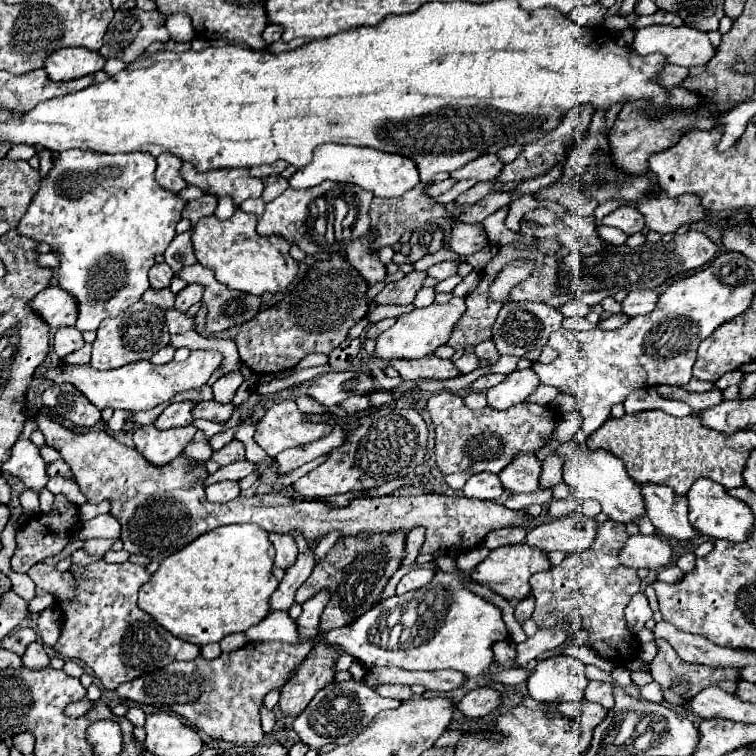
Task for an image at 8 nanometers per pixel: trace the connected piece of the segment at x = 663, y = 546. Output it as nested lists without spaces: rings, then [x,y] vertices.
[[[629,536],[619,552],[621,564],[629,568],[661,568],[667,566],[673,550],[665,536]]]

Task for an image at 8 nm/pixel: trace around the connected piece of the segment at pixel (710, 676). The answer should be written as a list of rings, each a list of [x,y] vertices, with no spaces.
[[[661,640],[661,642],[659,642],[659,652],[657,652],[655,660],[651,662],[651,676],[653,676],[655,682],[661,684],[665,700],[671,702],[673,706],[681,706],[681,704],[685,704],[687,700],[691,700],[699,690],[703,690],[705,686],[711,686],[711,684],[723,688],[725,692],[729,692],[729,690],[735,692],[739,670],[737,670],[737,668],[705,668],[705,666],[701,666],[701,664],[681,662],[681,658],[677,656],[677,652],[671,648],[671,644],[665,644],[665,640]]]

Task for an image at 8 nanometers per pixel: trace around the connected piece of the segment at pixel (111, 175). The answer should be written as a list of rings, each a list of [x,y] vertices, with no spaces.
[[[69,150],[69,152],[61,152],[59,154],[59,162],[53,164],[49,176],[41,182],[41,188],[37,192],[37,196],[33,198],[33,202],[29,204],[25,216],[21,218],[17,232],[23,236],[29,236],[37,242],[47,242],[51,244],[51,250],[57,252],[61,256],[61,264],[59,264],[59,272],[57,272],[57,280],[59,286],[67,292],[71,292],[79,304],[79,318],[75,328],[85,332],[85,330],[97,330],[99,324],[105,318],[113,318],[119,316],[121,312],[125,312],[125,308],[129,308],[131,304],[139,302],[143,292],[149,288],[149,278],[147,278],[147,270],[155,264],[155,254],[163,254],[165,248],[169,246],[169,242],[175,238],[175,224],[181,220],[181,210],[185,206],[185,202],[181,198],[177,198],[173,192],[163,190],[157,182],[155,182],[155,158],[149,156],[147,152],[137,152],[137,154],[95,154],[95,152],[81,152],[81,150]]]

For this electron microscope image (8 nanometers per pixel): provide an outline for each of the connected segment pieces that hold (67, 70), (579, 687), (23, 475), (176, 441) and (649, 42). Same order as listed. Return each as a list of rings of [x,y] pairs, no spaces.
[[[63,48],[51,54],[45,62],[45,72],[53,82],[69,82],[103,70],[105,58],[87,48]]]
[[[553,656],[541,660],[527,680],[529,696],[539,702],[581,702],[587,686],[585,666],[571,656]]]
[[[17,440],[13,450],[11,450],[11,458],[3,464],[3,472],[9,472],[17,478],[21,478],[21,482],[31,488],[41,492],[47,482],[49,482],[49,474],[47,474],[47,464],[43,462],[39,448],[35,444],[31,444],[31,440]]]
[[[193,424],[173,430],[157,430],[155,426],[139,426],[133,432],[135,448],[149,460],[153,466],[165,466],[177,458],[183,448],[193,440],[197,428]]]
[[[651,24],[647,28],[635,30],[633,48],[639,54],[659,52],[667,58],[669,64],[679,66],[703,66],[715,56],[715,48],[711,46],[705,32],[691,26],[665,26]]]

